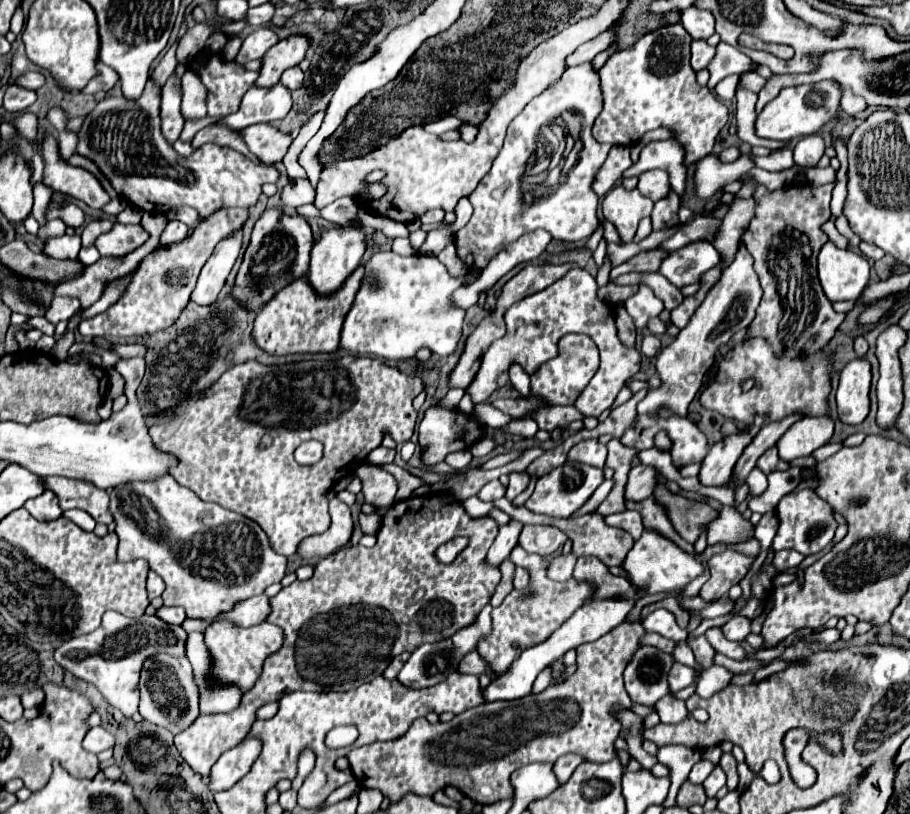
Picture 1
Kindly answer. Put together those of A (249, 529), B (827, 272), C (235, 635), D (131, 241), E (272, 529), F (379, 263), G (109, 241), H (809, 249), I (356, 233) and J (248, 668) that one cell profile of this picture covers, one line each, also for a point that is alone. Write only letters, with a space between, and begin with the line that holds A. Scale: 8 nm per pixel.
A
B
C J
D G
E
F
H
I

